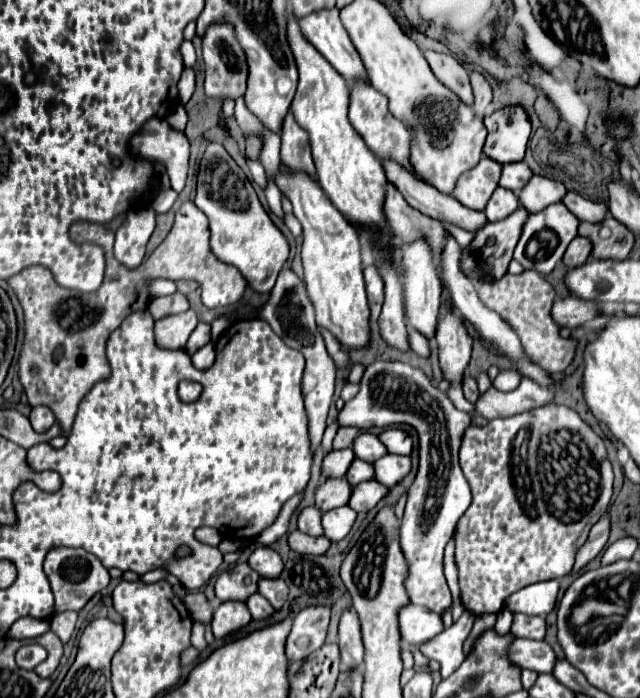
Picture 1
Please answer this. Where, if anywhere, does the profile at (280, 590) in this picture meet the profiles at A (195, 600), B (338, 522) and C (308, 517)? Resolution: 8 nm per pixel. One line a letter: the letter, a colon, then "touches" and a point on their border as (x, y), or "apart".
A: apart
B: apart
C: apart

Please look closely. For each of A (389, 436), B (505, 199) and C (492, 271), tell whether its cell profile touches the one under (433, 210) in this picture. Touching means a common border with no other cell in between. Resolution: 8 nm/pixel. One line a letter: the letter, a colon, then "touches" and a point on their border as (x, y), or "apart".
A: apart
B: touches (485, 215)
C: touches (481, 227)

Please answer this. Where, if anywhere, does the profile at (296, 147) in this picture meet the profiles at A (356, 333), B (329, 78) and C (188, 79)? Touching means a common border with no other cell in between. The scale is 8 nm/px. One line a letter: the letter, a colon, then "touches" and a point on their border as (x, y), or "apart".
A: touches (305, 175)
B: touches (308, 141)
C: apart

